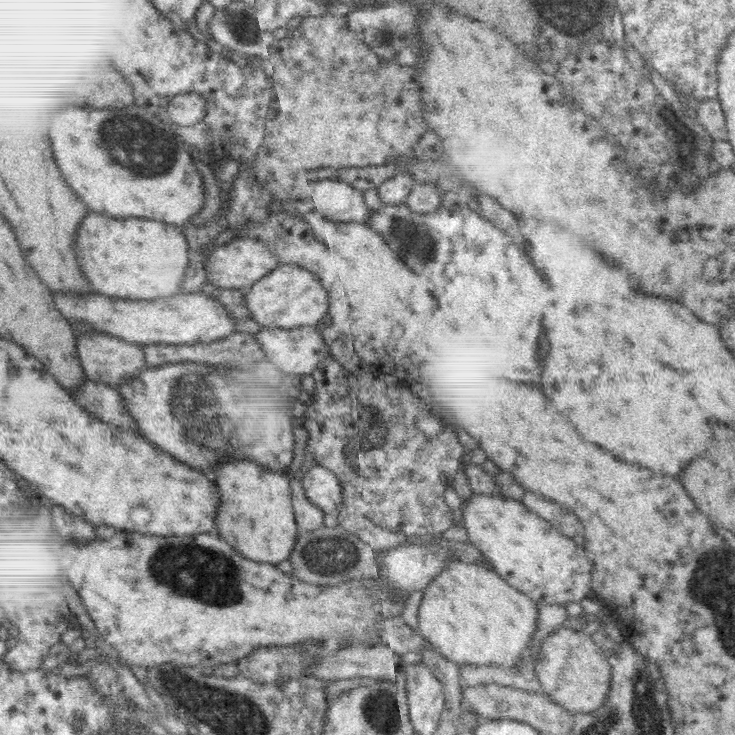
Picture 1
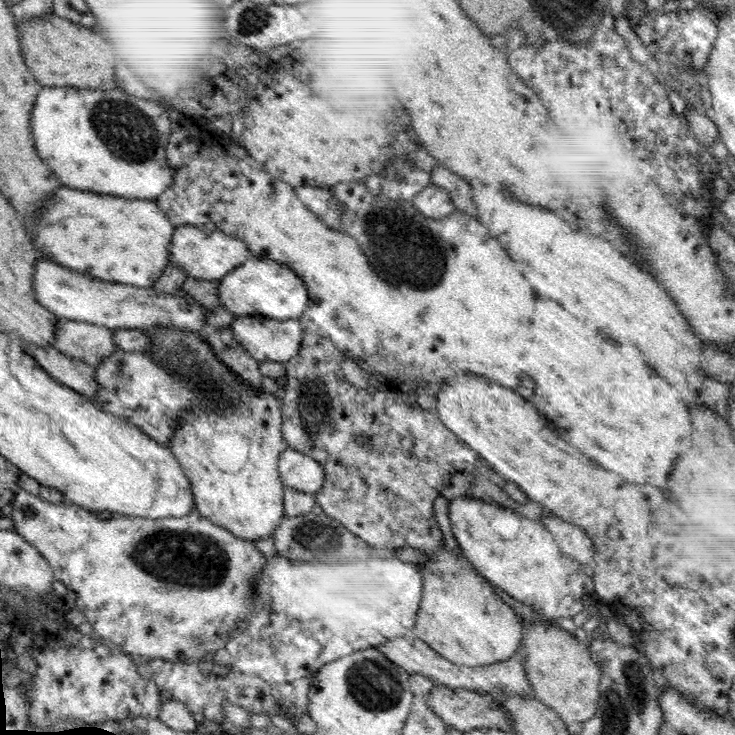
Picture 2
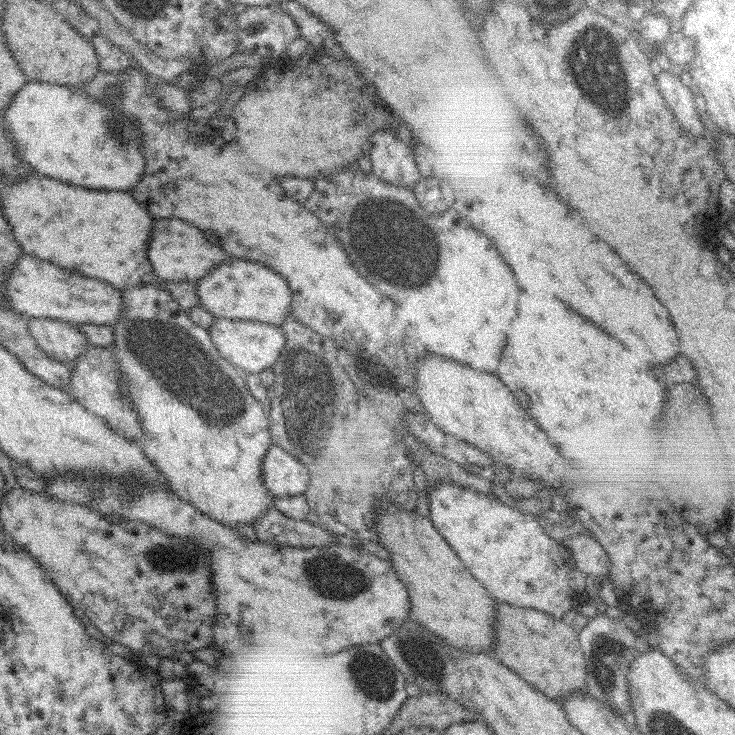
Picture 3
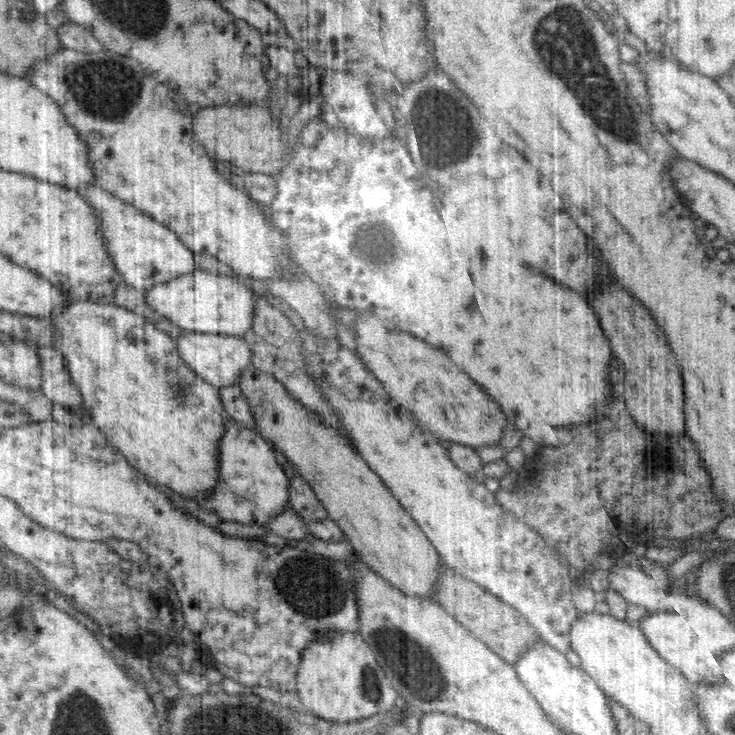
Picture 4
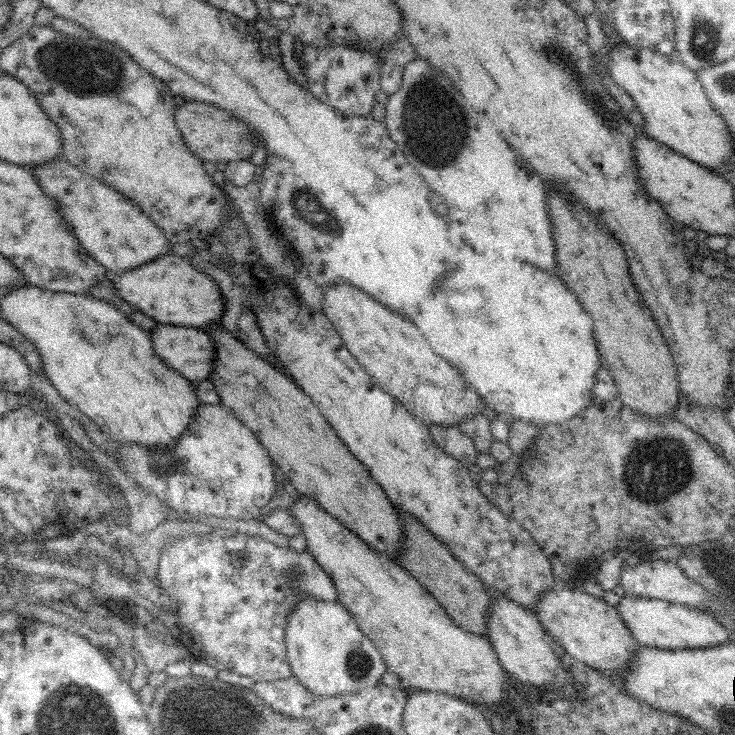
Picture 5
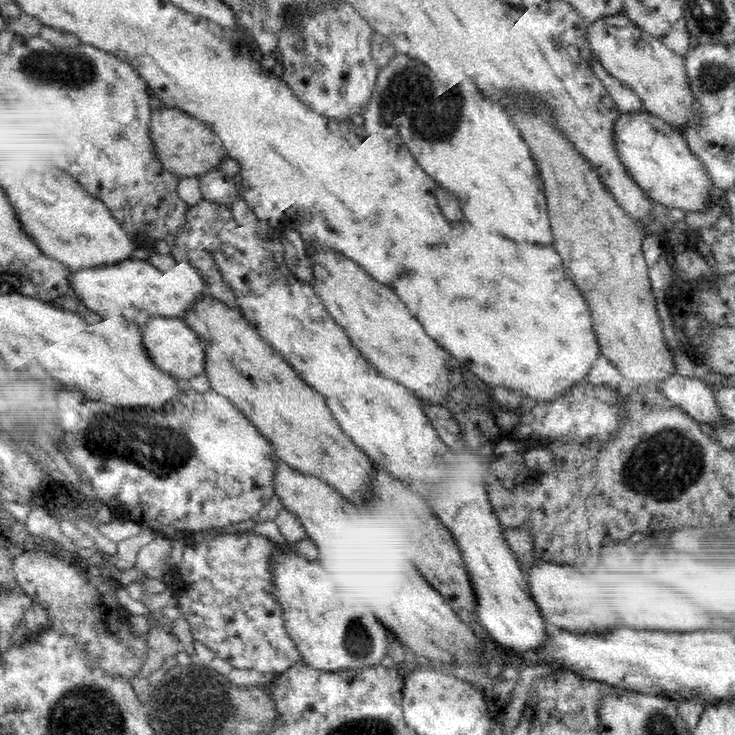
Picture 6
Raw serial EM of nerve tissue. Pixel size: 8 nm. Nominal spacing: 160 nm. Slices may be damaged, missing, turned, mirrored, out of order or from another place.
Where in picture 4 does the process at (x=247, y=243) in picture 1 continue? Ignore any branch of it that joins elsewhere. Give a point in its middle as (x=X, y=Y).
(x=146, y=253)

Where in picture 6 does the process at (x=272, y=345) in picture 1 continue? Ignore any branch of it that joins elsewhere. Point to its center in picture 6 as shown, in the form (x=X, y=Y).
(x=174, y=349)

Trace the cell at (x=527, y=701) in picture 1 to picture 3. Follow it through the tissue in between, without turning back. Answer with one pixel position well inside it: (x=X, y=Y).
(x=428, y=709)

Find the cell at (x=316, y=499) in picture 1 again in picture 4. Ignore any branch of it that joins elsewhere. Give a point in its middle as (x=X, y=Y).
(x=252, y=487)

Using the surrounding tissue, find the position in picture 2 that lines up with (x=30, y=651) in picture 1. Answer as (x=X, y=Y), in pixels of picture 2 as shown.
(x=27, y=637)

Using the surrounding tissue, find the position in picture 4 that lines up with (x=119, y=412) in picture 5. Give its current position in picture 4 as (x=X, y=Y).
(x=124, y=421)

